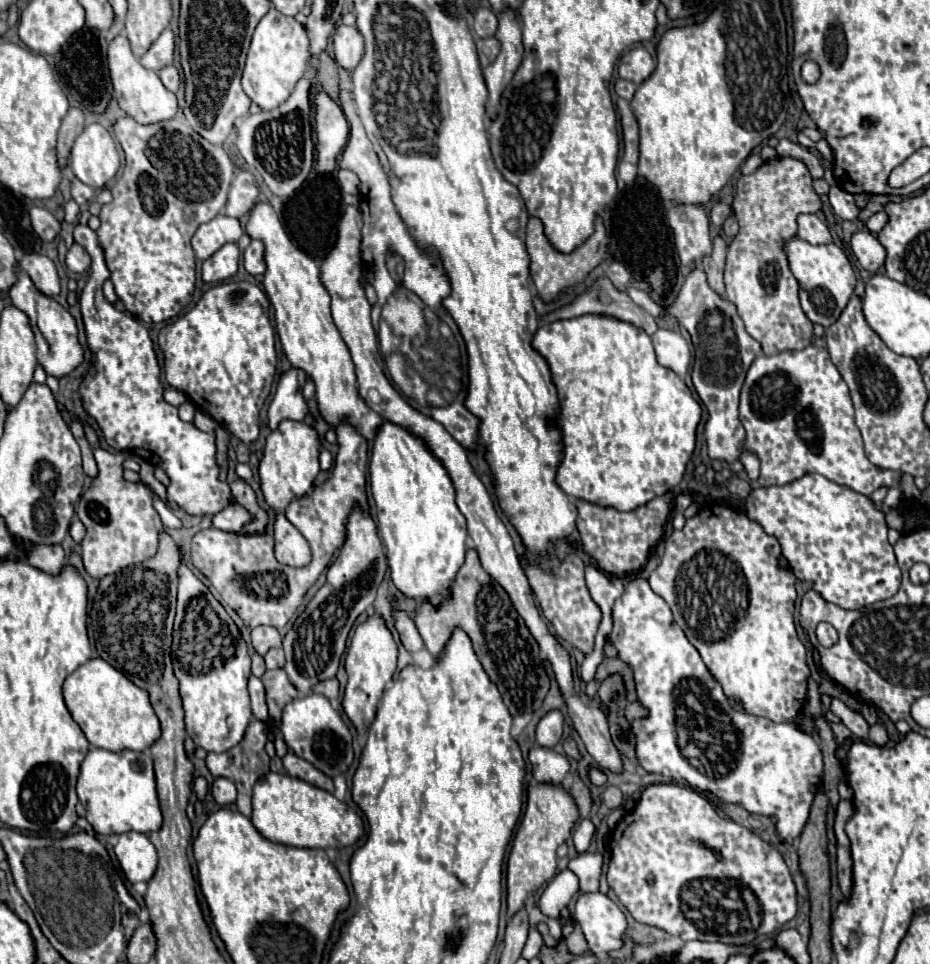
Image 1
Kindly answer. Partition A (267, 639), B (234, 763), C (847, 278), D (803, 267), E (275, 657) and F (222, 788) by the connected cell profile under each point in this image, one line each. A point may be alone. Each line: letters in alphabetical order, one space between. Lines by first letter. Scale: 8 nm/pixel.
A
B
C D
E
F

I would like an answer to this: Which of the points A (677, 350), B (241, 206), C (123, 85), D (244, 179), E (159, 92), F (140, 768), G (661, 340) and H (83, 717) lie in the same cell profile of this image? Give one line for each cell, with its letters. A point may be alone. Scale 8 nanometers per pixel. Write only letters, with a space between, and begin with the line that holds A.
A G
B D
C E
F
H

